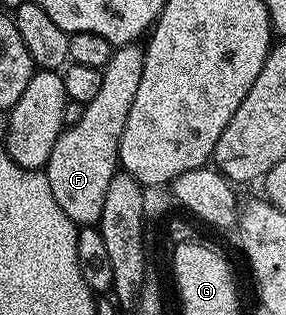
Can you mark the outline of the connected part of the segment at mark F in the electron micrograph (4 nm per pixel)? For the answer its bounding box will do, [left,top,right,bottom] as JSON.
[46,44,144,227]

